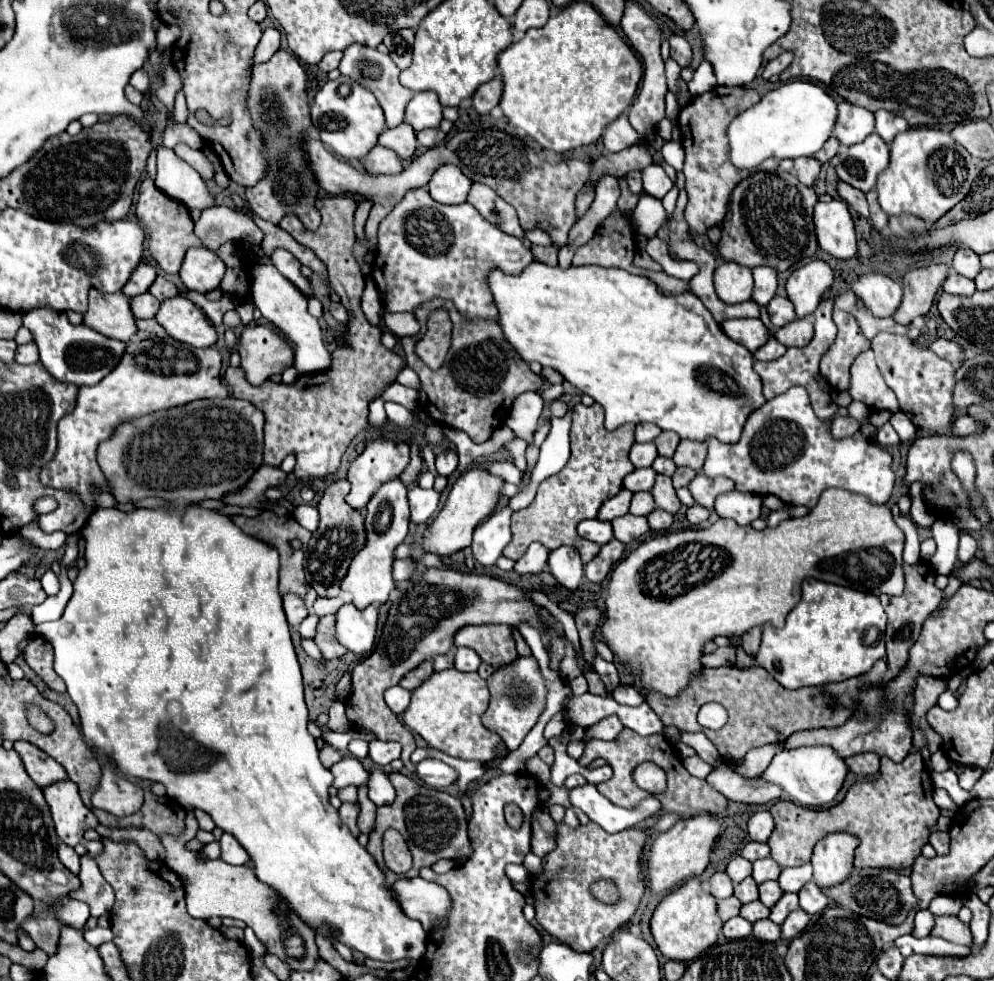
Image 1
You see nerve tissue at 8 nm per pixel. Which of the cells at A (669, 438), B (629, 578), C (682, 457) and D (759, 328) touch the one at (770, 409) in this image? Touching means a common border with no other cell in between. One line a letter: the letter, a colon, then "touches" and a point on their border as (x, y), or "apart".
A: apart
B: touches (851, 492)
C: touches (705, 457)
D: apart

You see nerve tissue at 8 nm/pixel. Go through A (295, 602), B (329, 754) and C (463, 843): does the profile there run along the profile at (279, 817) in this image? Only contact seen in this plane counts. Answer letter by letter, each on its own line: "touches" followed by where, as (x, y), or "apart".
A: touches (284, 611)
B: touches (321, 761)
C: touches (374, 858)

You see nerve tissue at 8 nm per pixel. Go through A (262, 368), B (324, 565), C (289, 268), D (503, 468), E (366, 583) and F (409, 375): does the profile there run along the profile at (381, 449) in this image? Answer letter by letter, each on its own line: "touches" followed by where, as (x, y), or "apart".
A: apart
B: touches (345, 499)
C: apart
D: apart
E: touches (378, 490)
F: apart

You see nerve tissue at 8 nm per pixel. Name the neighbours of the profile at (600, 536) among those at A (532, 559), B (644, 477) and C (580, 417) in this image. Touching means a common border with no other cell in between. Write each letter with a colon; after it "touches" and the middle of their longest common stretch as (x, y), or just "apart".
A: apart
B: apart
C: touches (582, 536)

